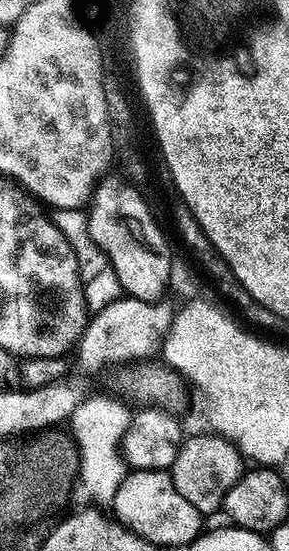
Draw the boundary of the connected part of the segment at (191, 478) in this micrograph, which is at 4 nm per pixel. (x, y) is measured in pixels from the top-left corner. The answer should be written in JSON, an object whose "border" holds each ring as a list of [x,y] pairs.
{"border":[[[214,433],[206,434],[188,434],[179,447],[177,457],[169,470],[173,485],[177,485],[177,493],[181,493],[181,497],[185,497],[185,501],[189,501],[189,505],[193,505],[193,509],[197,509],[200,515],[210,517],[214,511],[218,512],[222,508],[225,501],[225,493],[229,493],[229,489],[233,489],[233,485],[237,485],[237,481],[242,477],[245,470],[245,460],[228,439],[224,439],[222,435]]]}

